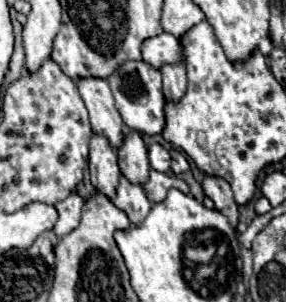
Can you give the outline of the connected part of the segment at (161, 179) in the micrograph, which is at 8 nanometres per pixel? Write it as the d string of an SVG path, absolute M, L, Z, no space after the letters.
M151 169L149 181L143 185L143 191L145 191L145 195L147 195L149 201L157 203L157 201L163 201L163 199L165 199L165 193L167 193L171 187L181 189L183 193L189 193L189 187L187 187L185 181L177 179L177 177L171 175L171 173L159 173L159 171Z

